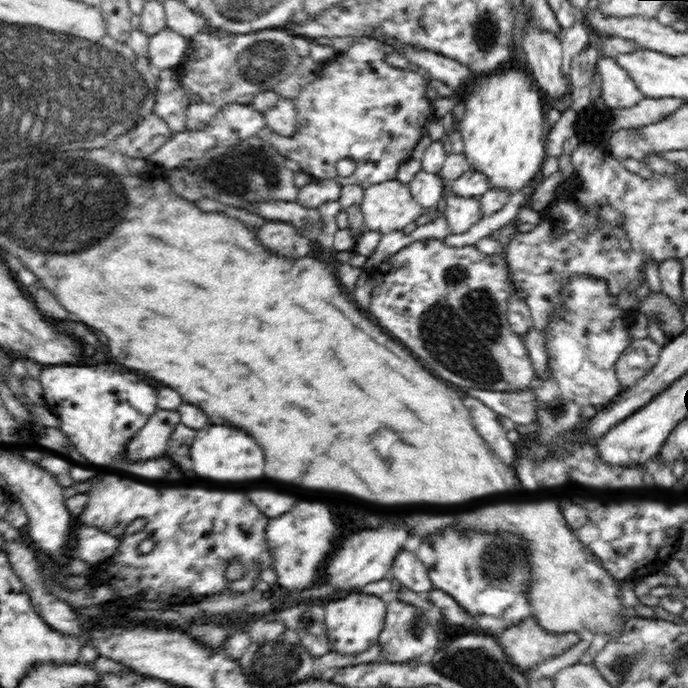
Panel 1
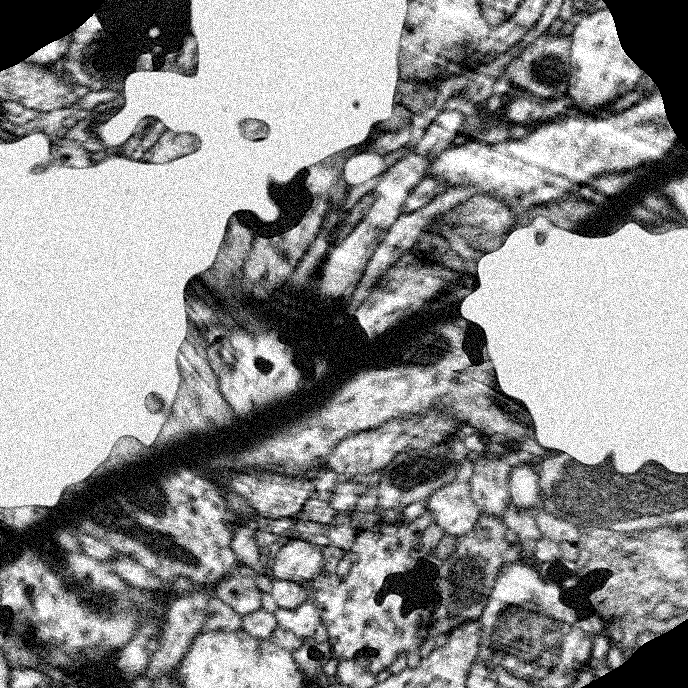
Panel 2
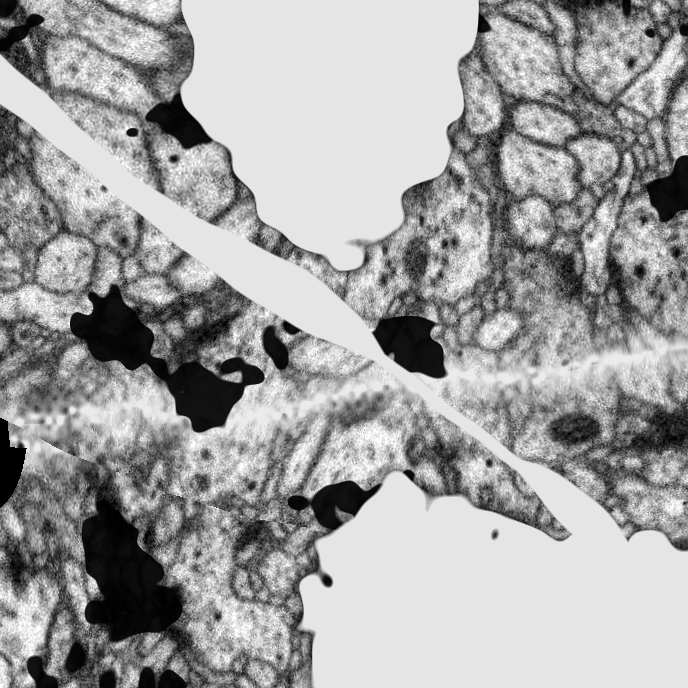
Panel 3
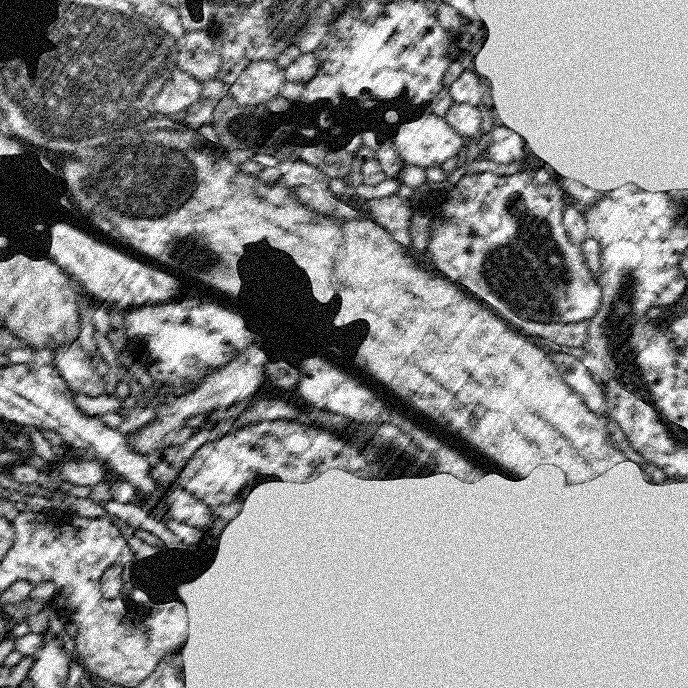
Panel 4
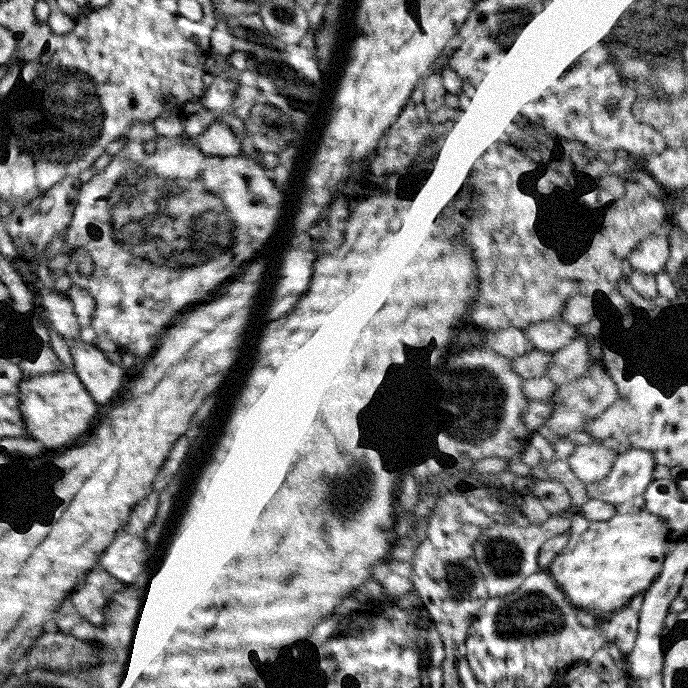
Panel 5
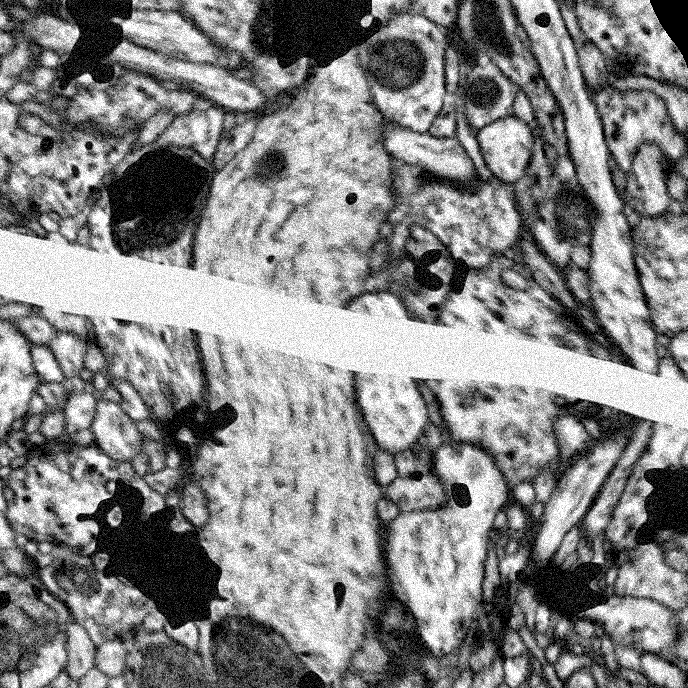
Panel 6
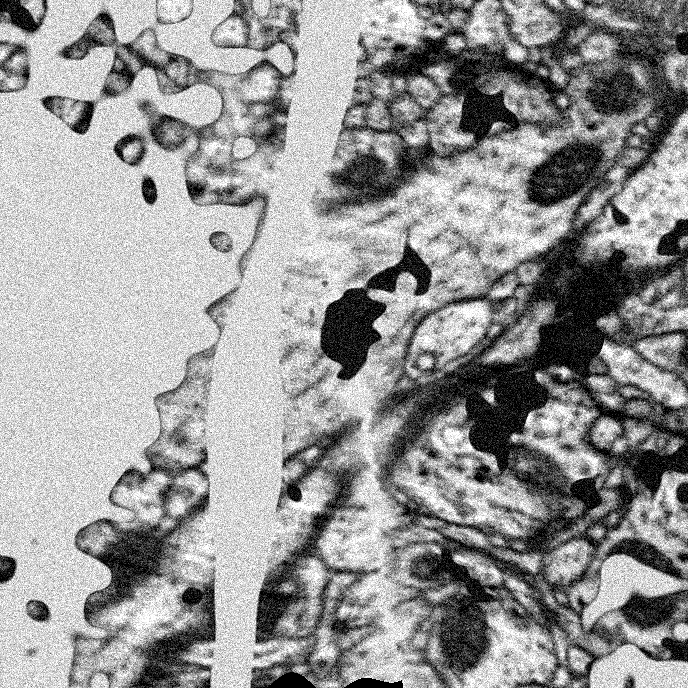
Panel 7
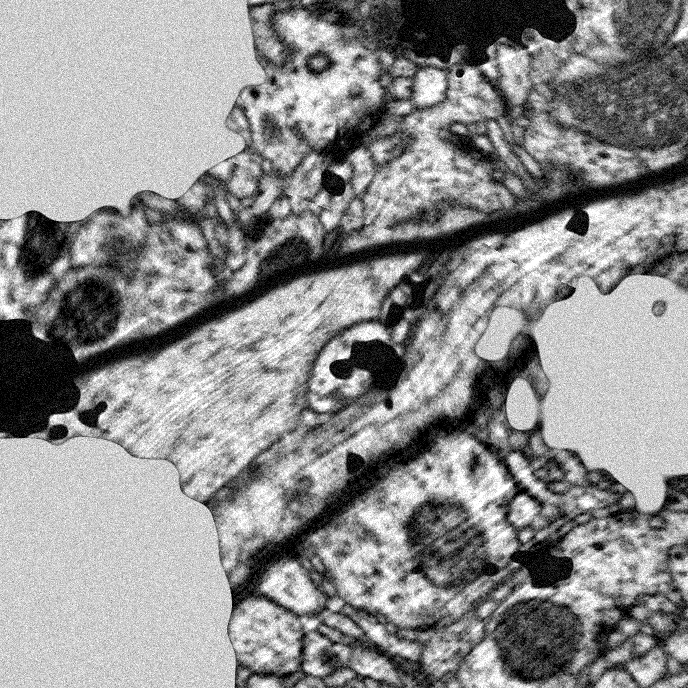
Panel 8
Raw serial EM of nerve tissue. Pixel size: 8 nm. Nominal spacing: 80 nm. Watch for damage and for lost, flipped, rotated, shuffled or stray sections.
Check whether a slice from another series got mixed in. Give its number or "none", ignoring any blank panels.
3

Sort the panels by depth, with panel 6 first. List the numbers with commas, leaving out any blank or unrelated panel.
6, 1, 4, 2, 7, 8, 5

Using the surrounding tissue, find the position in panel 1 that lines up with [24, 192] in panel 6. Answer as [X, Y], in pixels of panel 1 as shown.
[563, 215]

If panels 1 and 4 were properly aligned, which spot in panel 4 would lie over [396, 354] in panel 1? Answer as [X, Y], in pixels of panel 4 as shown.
[484, 313]

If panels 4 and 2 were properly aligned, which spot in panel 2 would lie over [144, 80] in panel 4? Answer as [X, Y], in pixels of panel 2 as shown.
[560, 484]

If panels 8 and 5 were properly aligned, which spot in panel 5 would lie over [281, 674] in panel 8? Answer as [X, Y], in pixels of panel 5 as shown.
[27, 403]

